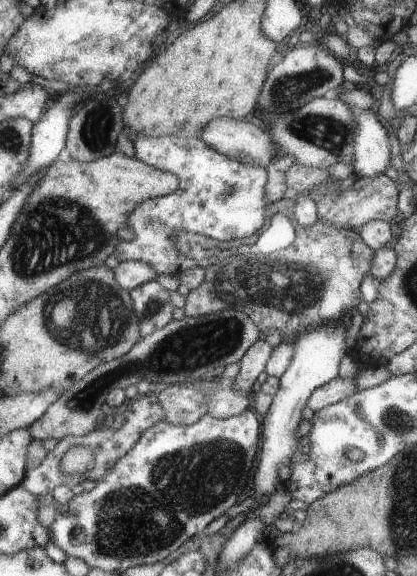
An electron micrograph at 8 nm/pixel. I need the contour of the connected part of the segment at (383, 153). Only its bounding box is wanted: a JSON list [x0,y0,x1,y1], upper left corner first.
[354,109,392,177]

